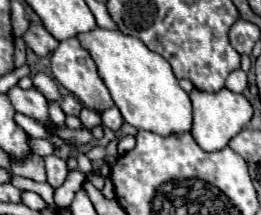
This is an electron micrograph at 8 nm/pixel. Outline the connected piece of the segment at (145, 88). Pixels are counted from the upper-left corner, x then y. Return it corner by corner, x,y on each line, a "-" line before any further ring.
96,27
88,33
78,33
76,37
94,59
98,75
108,87
126,123
136,129
146,129
158,135
184,133
192,129
190,97
178,85
178,79
172,75
170,63
162,55
150,51
140,39
124,35
116,29

